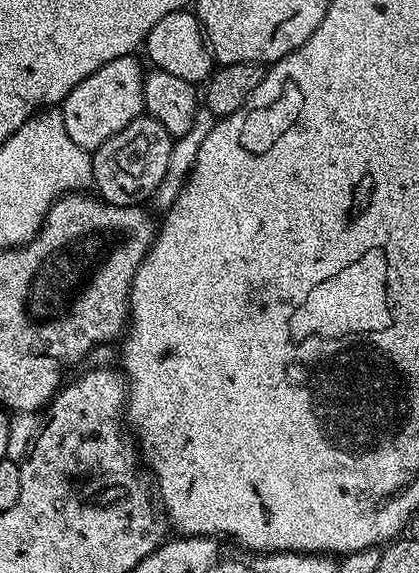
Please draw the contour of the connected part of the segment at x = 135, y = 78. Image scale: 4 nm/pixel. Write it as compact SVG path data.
M138 55L113 58L113 62L105 62L101 70L89 74L64 98L61 111L65 118L65 131L77 146L94 150L100 148L113 134L125 130L129 122L144 115L143 78L145 68L139 65Z

